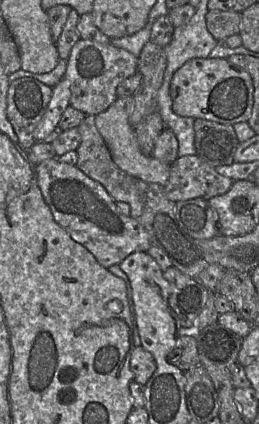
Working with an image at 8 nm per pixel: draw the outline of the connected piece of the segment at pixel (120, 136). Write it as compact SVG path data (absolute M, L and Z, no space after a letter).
M134 96L118 97L108 109L95 116L96 128L104 139L114 163L121 170L145 182L158 183L164 186L168 181L171 165L141 152L135 128L129 122L133 108Z

